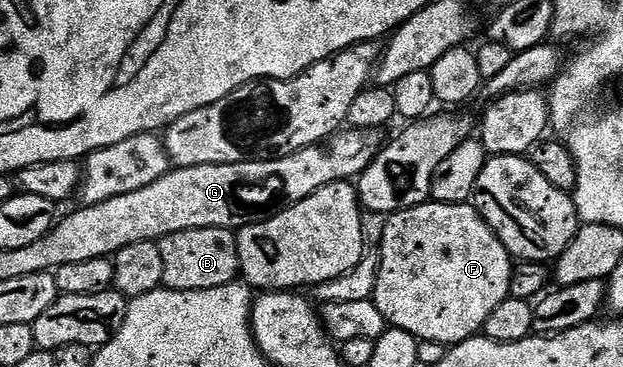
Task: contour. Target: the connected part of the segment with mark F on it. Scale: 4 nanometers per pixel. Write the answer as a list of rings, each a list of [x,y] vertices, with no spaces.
[[[426,202],[416,204],[414,208],[405,208],[401,212],[392,213],[386,222],[386,229],[383,230],[379,247],[379,261],[377,281],[371,297],[373,305],[379,310],[379,314],[383,314],[386,325],[407,330],[407,334],[411,334],[418,342],[426,340],[427,342],[452,346],[464,340],[469,340],[484,329],[487,318],[491,318],[491,310],[495,310],[495,306],[499,306],[499,302],[510,299],[509,286],[515,265],[514,257],[509,255],[508,250],[503,246],[503,242],[499,242],[499,238],[490,230],[487,222],[478,214],[472,203],[439,204]]]

